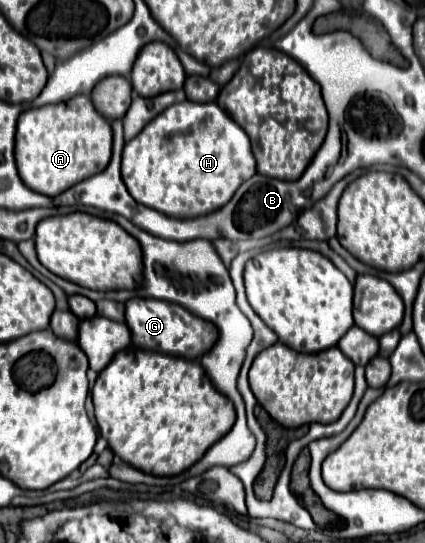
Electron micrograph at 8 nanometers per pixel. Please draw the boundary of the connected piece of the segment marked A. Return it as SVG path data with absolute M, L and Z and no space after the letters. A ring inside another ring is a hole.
M88 96L24 110L16 126L16 168L22 182L44 196L58 196L74 184L102 172L112 154L112 128L104 116L94 112Z

